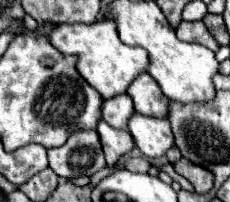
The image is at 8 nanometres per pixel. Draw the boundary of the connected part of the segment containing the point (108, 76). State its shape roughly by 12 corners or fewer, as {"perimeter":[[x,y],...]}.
{"perimeter":[[112,20],[58,24],[48,42],[80,76],[112,98],[146,72]]}

